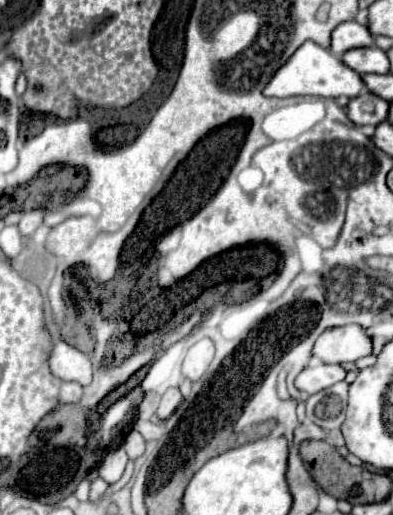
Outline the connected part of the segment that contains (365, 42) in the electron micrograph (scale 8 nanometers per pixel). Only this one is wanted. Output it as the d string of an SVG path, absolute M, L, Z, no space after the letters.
M344 21L332 31L330 51L334 55L346 53L348 49L354 49L354 47L368 47L368 45L372 45L372 35L364 25L356 21Z

